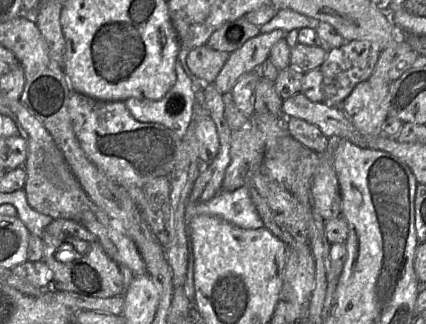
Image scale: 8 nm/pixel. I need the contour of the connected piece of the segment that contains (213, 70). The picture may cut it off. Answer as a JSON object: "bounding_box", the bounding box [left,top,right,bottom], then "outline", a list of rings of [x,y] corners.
{"bounding_box":[187,45,230,84],"outline":[[[203,45],[189,50],[187,65],[198,80],[211,84],[215,82],[229,56],[230,53]]]}

